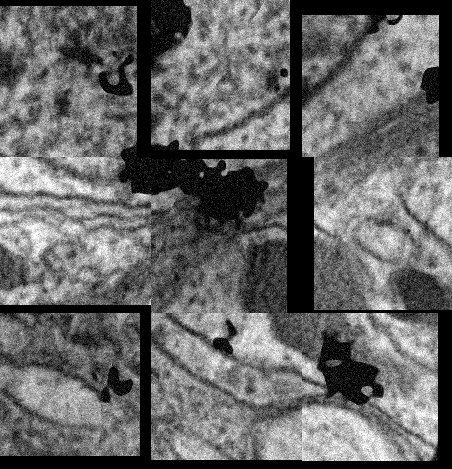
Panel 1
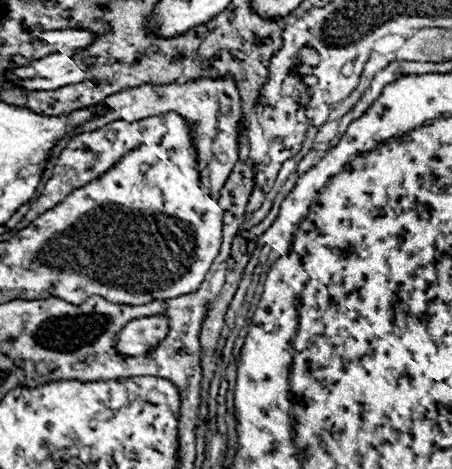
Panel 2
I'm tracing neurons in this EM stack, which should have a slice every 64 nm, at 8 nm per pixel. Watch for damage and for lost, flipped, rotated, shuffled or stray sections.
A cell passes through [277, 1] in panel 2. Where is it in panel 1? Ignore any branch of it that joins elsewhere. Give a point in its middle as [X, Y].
[5, 335]

